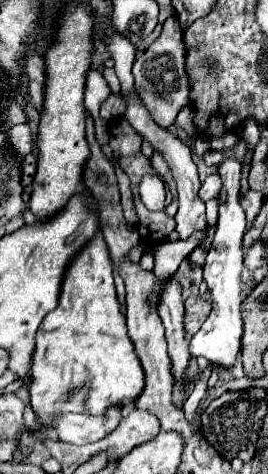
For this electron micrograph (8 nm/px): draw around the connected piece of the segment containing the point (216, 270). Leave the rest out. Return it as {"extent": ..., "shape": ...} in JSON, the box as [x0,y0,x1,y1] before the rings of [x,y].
{"extent":[190,157,246,371],"shape":[[[236,157],[224,159],[222,165],[218,165],[218,173],[222,177],[222,193],[220,193],[220,217],[216,235],[212,241],[212,247],[206,257],[204,265],[204,281],[208,283],[208,289],[212,293],[212,313],[202,323],[200,331],[190,339],[190,353],[202,355],[210,363],[220,365],[222,369],[230,371],[236,363],[236,357],[240,353],[240,337],[242,337],[242,317],[240,317],[240,305],[242,305],[242,281],[240,273],[244,269],[244,251],[242,251],[242,235],[246,229],[246,217],[244,209],[238,203],[238,191],[240,191],[240,171],[242,161]]]}

